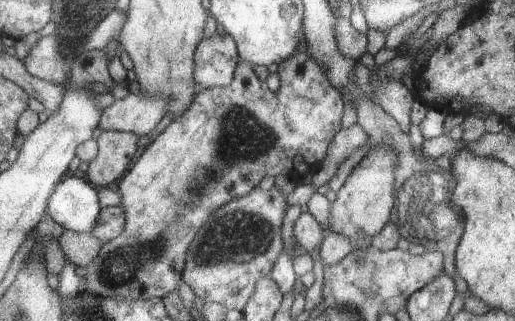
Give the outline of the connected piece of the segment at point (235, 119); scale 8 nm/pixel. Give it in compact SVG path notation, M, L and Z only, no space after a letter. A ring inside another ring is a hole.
M303 36L303 42L298 46L295 54L290 59L278 64L278 74L280 78L280 89L277 94L271 92L266 83L258 78L254 66L247 61L239 61L237 72L234 73L234 80L229 86L211 87L202 89L195 95L194 101L190 104L190 109L185 114L175 118L174 121L165 128L162 134L144 150L141 157L127 172L121 180L116 183L116 189L121 195L122 201L120 206L124 210L125 224L122 231L113 240L106 242L102 246L101 252L89 263L87 274L85 276L87 284L85 290L91 294L103 298L112 299L129 299L129 300L149 300L150 298L165 299L179 284L179 278L182 278L185 258L189 256L191 240L197 236L197 231L201 225L205 225L207 218L211 216L213 210L219 206L226 205L231 199L241 198L249 194L255 187L263 186L263 178L267 176L279 176L286 174L293 179L301 179L305 173L316 173L320 168L320 162L326 157L328 146L331 144L333 137L341 130L341 118L343 118L343 98L341 93L327 80L326 70L309 54L306 40Z

